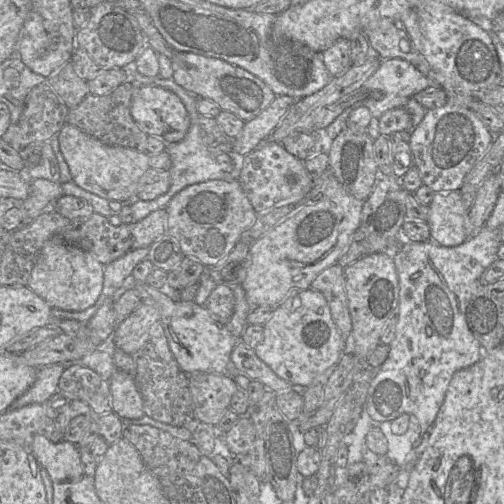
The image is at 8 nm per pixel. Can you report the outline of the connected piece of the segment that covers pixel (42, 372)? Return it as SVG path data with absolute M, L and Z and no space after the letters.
M55 363L38 369L33 385L19 396L7 410L19 409L24 406L39 403L43 404L58 391L59 380L66 370L62 363Z

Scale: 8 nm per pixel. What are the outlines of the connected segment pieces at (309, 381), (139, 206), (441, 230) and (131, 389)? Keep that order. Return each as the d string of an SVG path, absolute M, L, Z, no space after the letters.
M309 288L291 292L275 309L272 318L264 324L263 339L254 348L254 351L278 377L294 386L294 391L303 393L311 385L321 384L324 386L331 371L344 354L344 340L332 319L324 296L319 291Z
M134 65L132 66L133 68L130 67L128 68L130 72L130 77L126 81L134 81L142 85L159 86L172 91L181 99L191 118L191 124L185 137L179 142L167 144L165 150L165 152L169 154L172 162L171 168L169 169L169 172L171 174L171 185L169 190L165 194L153 200L146 200L146 201L140 200L133 203L132 205L129 205L133 210L134 221L140 221L145 217L147 217L150 213L162 208L166 208L170 200L178 192L180 192L182 189L186 188L187 186L200 182L205 182L208 180L233 181L234 179L231 173L225 172L222 169L222 167L218 164L218 162L210 153L210 151L203 144L202 136L201 136L201 128L198 124L198 116L200 115L200 113L197 111L197 107L196 107L198 96L195 93L184 89L182 86L177 84L172 78L165 79L159 75L154 77L145 76L140 74L134 68Z
M459 190L435 193L427 219L433 242L455 247L469 239L468 211Z
M116 368L107 382L112 394L112 411L115 414L121 419L138 419L145 415L135 376Z

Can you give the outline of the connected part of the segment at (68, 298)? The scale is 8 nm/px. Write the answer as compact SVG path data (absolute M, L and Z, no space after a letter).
M52 238L43 245L38 255L28 287L53 309L82 311L93 306L101 295L104 266L88 251Z

